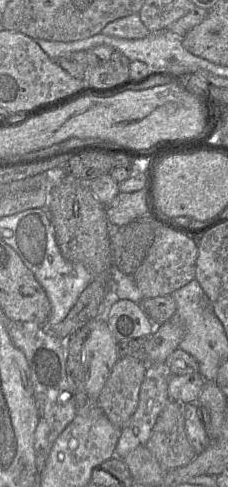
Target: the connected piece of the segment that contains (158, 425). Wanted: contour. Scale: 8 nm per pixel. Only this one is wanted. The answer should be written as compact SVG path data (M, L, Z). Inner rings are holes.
M170 399L159 414L146 444L166 471L184 467L196 457L185 430L185 404Z

